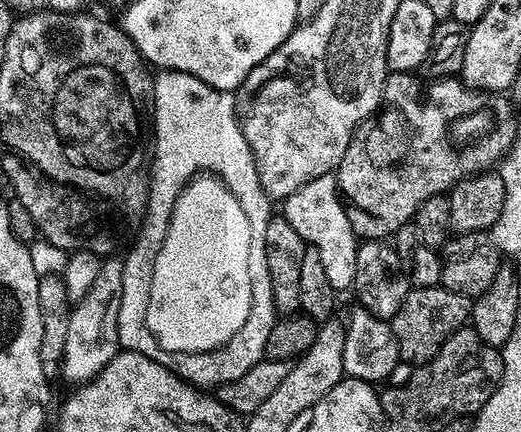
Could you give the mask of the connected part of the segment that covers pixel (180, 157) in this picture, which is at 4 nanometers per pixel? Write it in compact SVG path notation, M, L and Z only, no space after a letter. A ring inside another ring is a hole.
M168 70L160 73L153 82L153 157L149 162L147 211L143 217L143 227L135 235L133 245L126 251L127 258L122 259L121 304L135 306L135 310L131 310L131 314L123 310L123 322L118 324L118 338L122 349L145 355L164 366L171 364L169 362L173 360L172 355L162 350L152 333L143 328L147 324L147 313L139 310L139 306L149 308L147 278L153 280L153 264L167 235L171 213L179 194L200 172L210 172L221 179L229 192L237 196L237 204L241 204L244 212L247 211L247 186L253 186L253 202L261 210L257 214L261 218L261 224L267 224L265 210L273 210L273 206L259 179L251 142L245 136L240 115L237 113L236 95L229 90L214 90L209 84L188 74ZM131 290L135 290L135 298L143 298L143 302L127 302L127 294L131 294ZM137 323L141 328L133 331L131 339L127 339L128 324Z

